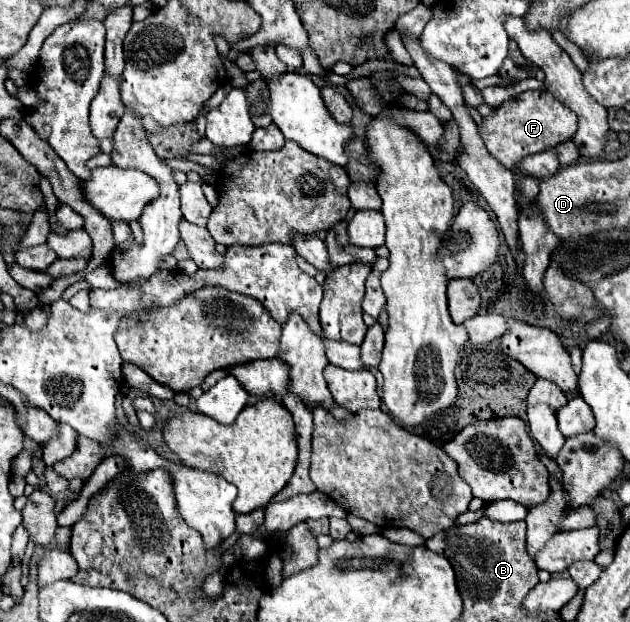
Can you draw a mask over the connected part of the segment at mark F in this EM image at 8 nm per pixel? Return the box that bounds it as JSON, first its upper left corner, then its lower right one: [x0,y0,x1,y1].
[479,89,577,171]

